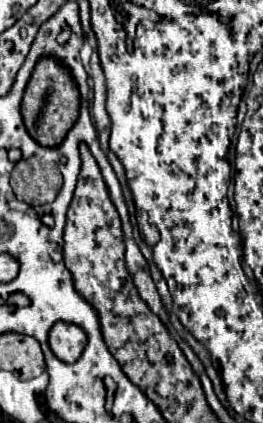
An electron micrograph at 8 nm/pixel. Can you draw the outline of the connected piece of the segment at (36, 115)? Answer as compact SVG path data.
M41 58L37 62L35 72L23 96L21 114L23 114L23 122L29 136L37 144L49 146L49 148L59 146L65 140L71 126L75 124L79 116L79 92L77 92L77 86L73 84L71 74L63 66L59 66L53 58Z

